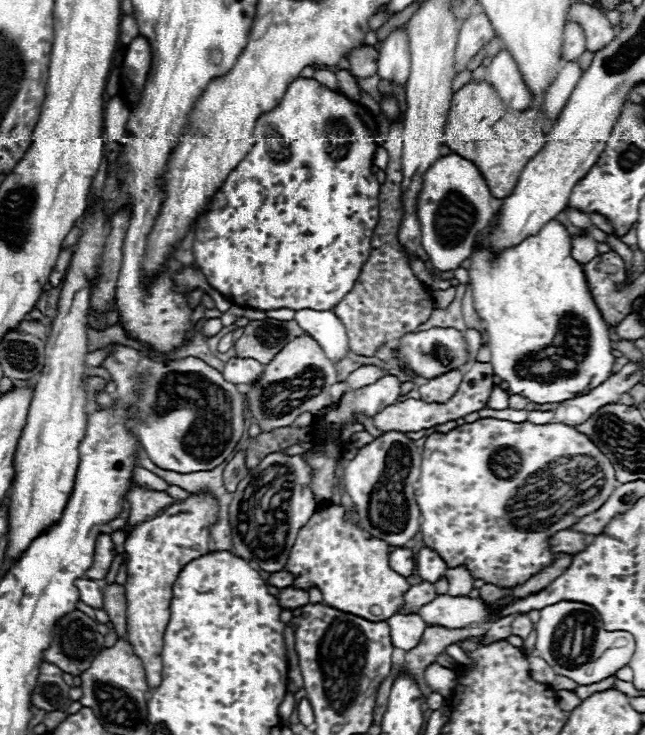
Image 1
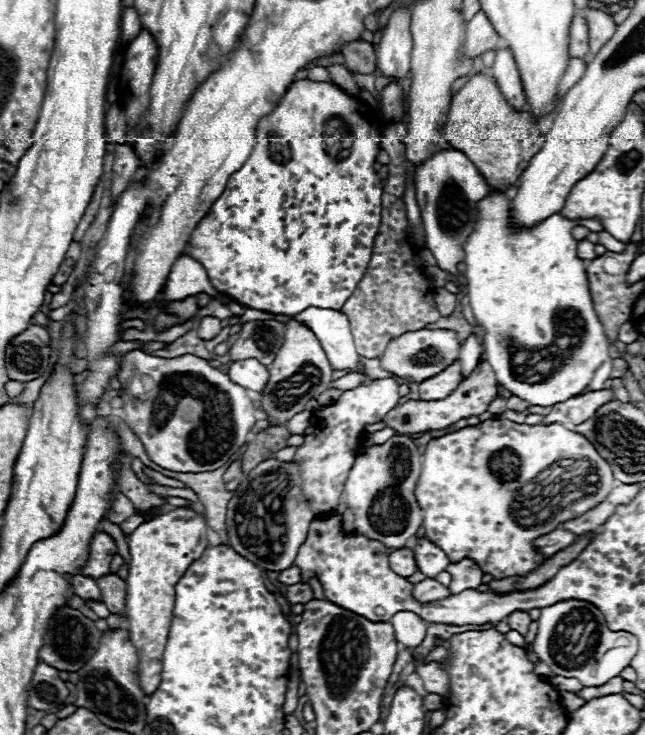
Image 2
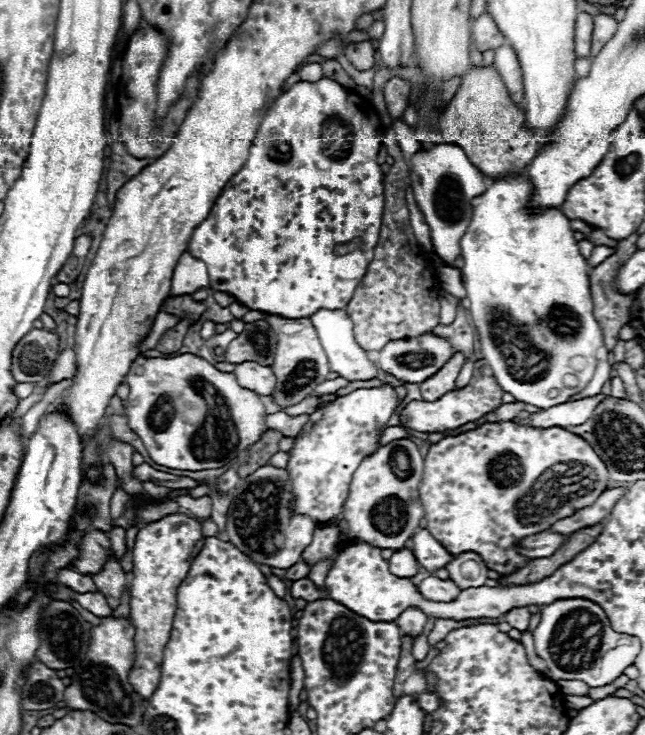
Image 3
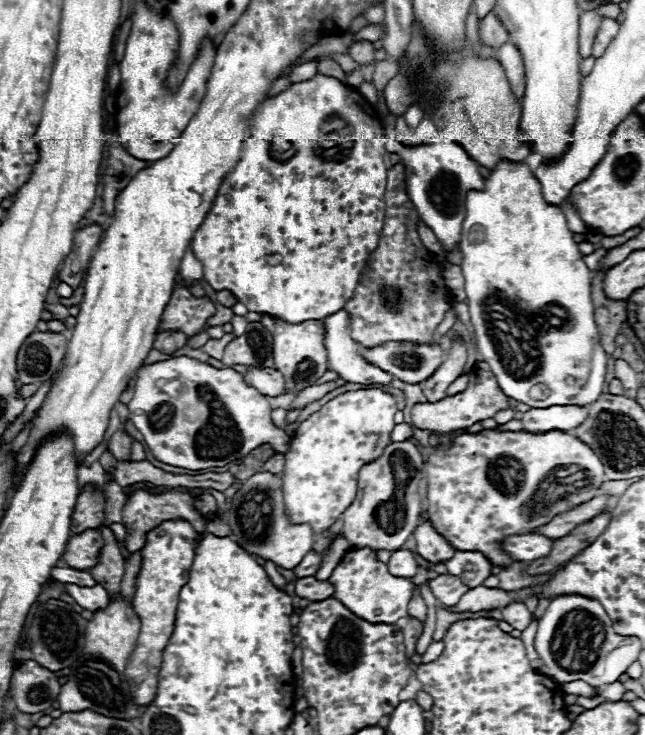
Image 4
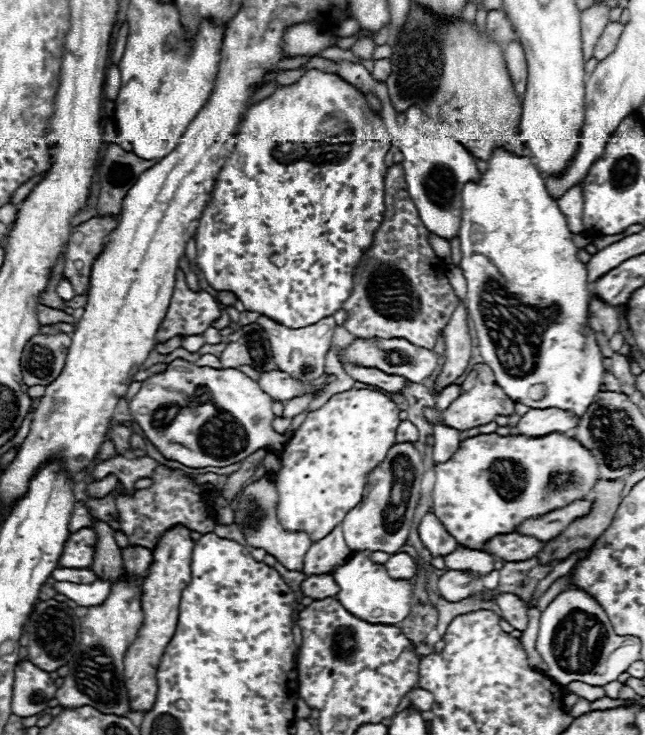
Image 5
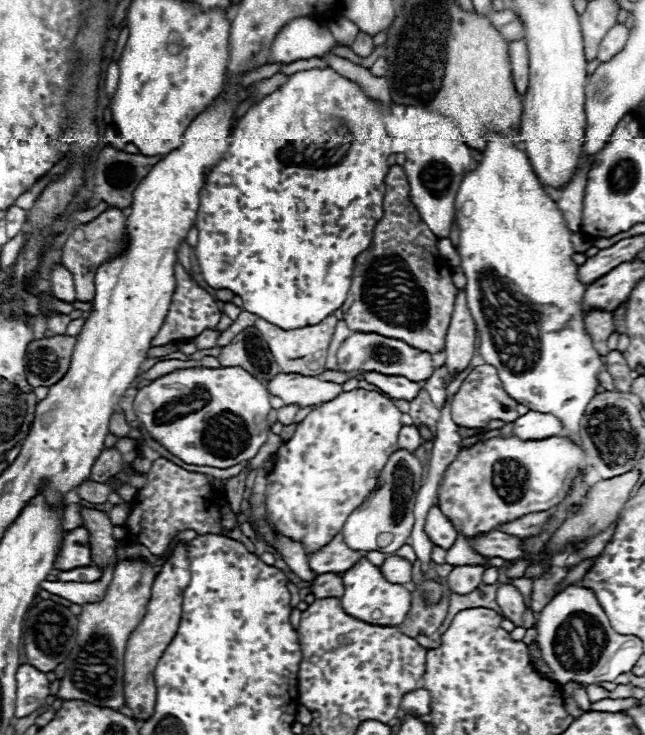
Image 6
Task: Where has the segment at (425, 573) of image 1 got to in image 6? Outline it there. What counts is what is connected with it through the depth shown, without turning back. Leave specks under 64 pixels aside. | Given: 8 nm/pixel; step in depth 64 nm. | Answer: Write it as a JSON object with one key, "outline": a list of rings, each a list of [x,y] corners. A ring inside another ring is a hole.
{"outline":[[[432,506],[432,508],[428,510],[426,534],[430,536],[430,540],[432,540],[436,546],[440,546],[440,548],[444,548],[444,550],[452,548],[452,544],[456,542],[456,536],[458,536],[454,524],[450,522],[448,516],[442,514],[442,510],[440,510],[438,506]]]}

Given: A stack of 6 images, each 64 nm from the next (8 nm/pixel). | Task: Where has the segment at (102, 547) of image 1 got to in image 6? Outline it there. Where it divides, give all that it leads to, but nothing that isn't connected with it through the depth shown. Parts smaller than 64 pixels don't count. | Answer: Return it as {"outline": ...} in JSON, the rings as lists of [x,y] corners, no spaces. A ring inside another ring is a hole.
{"outline":[[[76,528],[70,532],[64,532],[60,552],[54,560],[56,570],[70,570],[78,566],[88,566],[90,560],[90,542],[88,542],[88,530]]]}

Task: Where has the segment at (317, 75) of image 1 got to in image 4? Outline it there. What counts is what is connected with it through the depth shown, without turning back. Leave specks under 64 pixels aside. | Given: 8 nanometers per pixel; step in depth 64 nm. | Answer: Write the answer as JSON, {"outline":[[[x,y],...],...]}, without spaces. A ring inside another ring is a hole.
{"outline":[[[306,62],[306,64],[302,64],[302,66],[292,68],[292,72],[288,72],[286,78],[288,78],[290,82],[302,82],[302,80],[312,78],[316,72],[318,72],[318,70],[316,70],[316,64],[314,64],[314,62]]]}

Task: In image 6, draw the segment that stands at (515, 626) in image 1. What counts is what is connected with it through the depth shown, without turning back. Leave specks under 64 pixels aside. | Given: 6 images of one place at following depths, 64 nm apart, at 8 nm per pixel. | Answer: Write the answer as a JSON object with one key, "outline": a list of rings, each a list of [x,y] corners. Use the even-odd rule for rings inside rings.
{"outline":[[[500,584],[496,592],[496,602],[504,618],[512,620],[516,626],[522,626],[522,612],[526,608],[522,594],[512,584]]]}

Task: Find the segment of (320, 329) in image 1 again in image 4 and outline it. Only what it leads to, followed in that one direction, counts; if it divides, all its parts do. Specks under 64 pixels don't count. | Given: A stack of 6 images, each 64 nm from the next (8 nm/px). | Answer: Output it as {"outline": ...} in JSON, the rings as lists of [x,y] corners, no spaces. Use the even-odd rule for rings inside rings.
{"outline":[[[342,309],[324,318],[326,322],[326,348],[330,366],[346,380],[356,384],[384,384],[390,386],[394,376],[382,372],[378,366],[368,364],[360,356],[360,344],[350,336],[350,316]]]}

